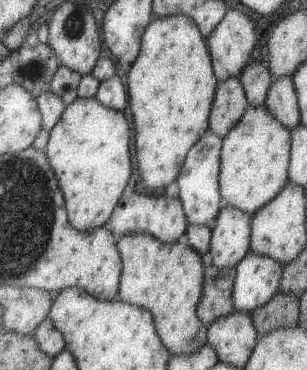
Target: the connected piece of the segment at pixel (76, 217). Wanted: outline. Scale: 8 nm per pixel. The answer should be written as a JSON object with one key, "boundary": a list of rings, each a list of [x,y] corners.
{"boundary":[[[78,96],[66,105],[61,118],[50,130],[43,150],[63,191],[68,221],[76,229],[92,231],[103,227],[111,218],[133,174],[129,140],[129,122],[123,111],[105,106],[96,97]]]}

